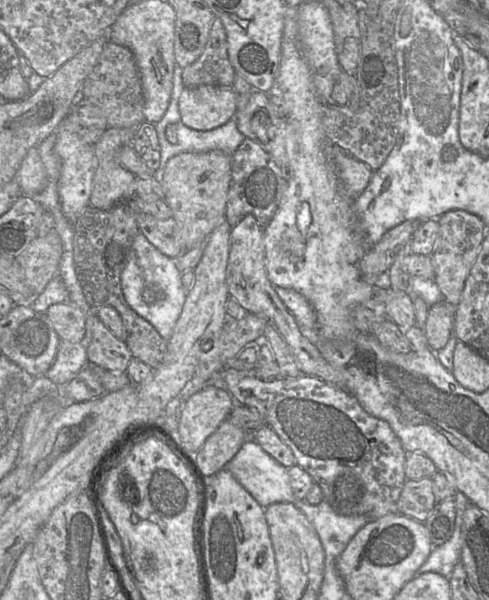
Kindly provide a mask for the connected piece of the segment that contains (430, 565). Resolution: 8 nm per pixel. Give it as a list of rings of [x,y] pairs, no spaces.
[[[459,491],[455,493],[454,499],[456,519],[453,534],[443,545],[432,547],[430,555],[418,569],[416,575],[433,572],[449,578],[455,565],[461,560],[463,514],[471,502]]]

